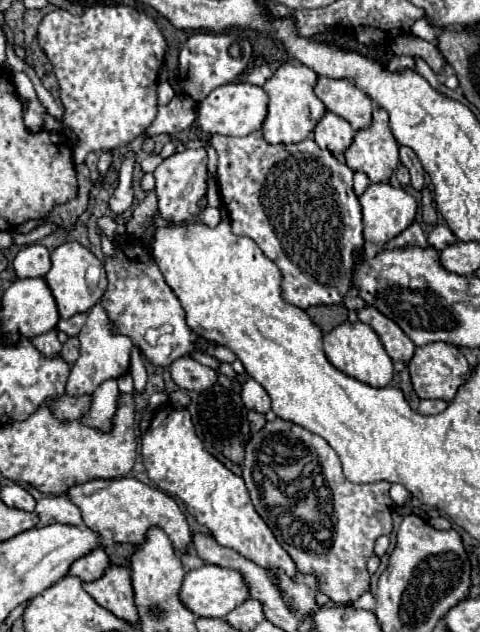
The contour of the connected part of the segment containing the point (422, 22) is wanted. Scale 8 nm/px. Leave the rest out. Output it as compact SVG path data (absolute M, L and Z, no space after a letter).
M419 18L419 20L411 26L409 32L411 32L413 36L423 38L423 40L431 40L431 38L433 38L433 26L431 26L425 18Z

